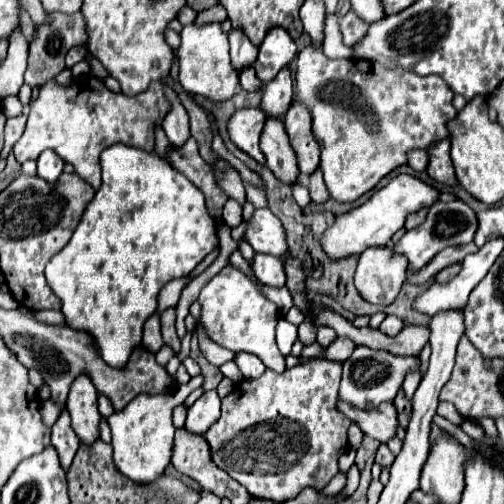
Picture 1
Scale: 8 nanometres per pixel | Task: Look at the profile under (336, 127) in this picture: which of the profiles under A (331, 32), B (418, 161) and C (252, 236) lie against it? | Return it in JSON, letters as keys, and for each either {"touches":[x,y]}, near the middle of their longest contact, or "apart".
{"A":{"touches":[333,58]},"B":{"touches":[413,150]},"C":"apart"}

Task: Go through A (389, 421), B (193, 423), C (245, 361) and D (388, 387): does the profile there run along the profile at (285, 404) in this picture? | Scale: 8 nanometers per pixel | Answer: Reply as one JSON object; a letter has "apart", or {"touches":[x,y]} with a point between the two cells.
{"A":{"touches":[343,414]},"B":{"touches":[216,419]},"C":{"touches":[255,377]},"D":{"touches":[339,382]}}

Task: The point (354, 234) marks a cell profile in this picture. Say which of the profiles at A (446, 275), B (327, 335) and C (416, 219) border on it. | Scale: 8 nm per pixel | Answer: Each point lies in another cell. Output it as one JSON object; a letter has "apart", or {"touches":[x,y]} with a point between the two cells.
{"A":"apart","B":"apart","C":{"touches":[412,213]}}

